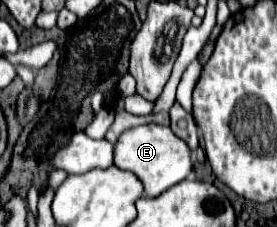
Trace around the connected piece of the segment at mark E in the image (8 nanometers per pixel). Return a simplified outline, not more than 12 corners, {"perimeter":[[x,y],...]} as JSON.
{"perimeter":[[171,127],[123,131],[113,165],[135,173],[147,197],[193,171]]}

